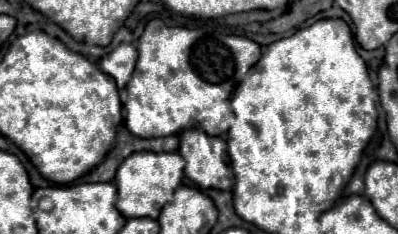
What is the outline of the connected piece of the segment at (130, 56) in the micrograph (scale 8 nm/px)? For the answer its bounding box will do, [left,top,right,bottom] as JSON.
[100,42,138,88]

